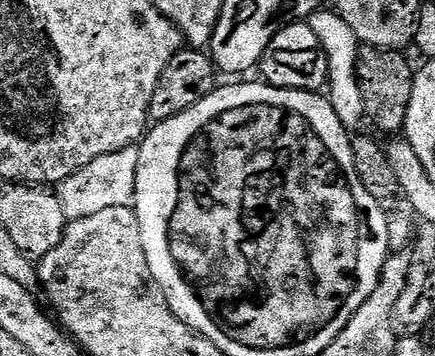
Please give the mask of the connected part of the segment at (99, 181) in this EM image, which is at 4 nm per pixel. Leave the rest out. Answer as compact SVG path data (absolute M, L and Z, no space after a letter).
M133 145L118 153L106 153L106 157L98 157L90 161L78 173L66 177L58 185L58 194L62 201L64 216L68 220L90 217L105 209L115 207L132 207L136 202L136 182L138 181L139 146Z

